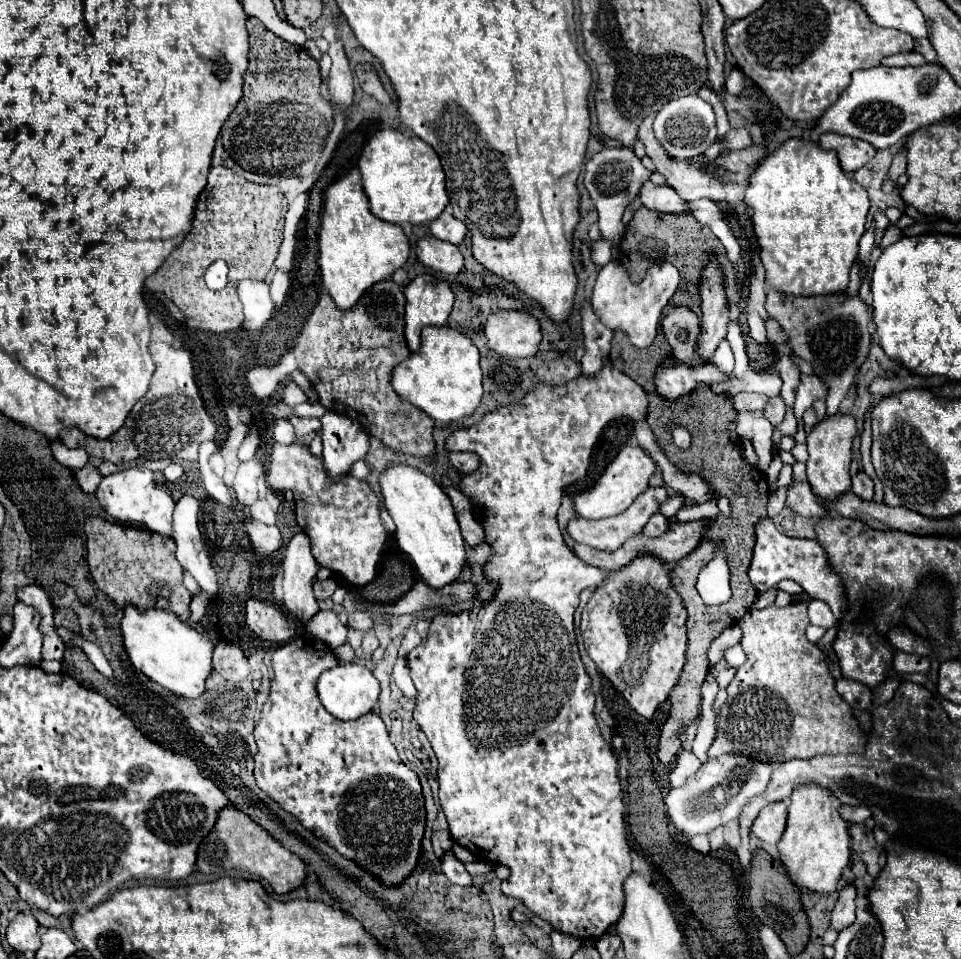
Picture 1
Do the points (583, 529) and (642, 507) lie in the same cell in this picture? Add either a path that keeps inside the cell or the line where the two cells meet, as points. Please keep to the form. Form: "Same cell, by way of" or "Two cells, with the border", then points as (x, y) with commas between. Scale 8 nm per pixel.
Same cell, by way of (585, 530)

